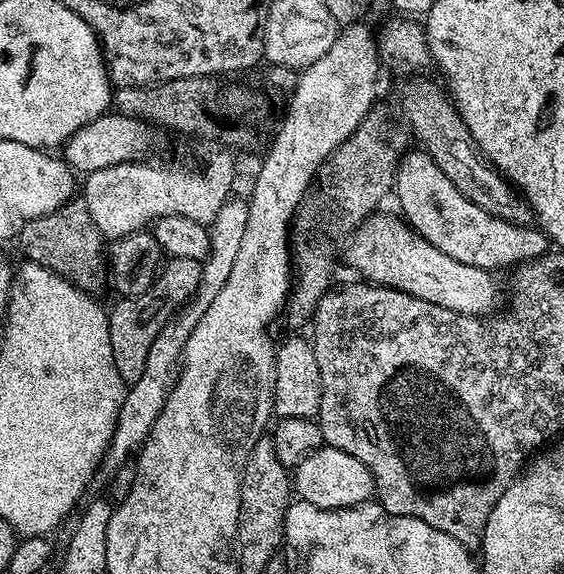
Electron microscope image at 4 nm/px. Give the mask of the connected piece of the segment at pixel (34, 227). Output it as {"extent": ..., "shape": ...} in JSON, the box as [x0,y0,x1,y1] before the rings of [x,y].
{"extent":[16,199,108,294],"shape":[[[81,199],[68,200],[56,211],[24,223],[17,235],[16,245],[22,248],[28,260],[35,261],[35,266],[50,269],[86,293],[97,294],[97,289],[107,284],[108,257],[104,252],[104,238],[92,223],[92,215],[88,215],[88,207]]]}

